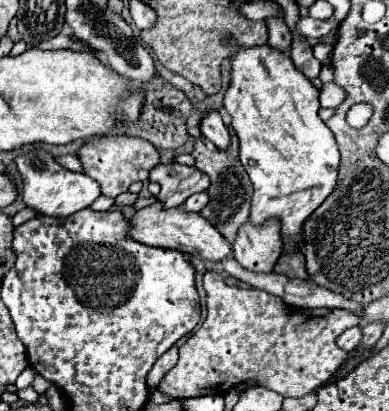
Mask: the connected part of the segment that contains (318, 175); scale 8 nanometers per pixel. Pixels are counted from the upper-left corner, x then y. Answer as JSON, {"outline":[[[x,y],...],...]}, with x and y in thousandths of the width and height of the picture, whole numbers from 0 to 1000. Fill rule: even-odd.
{"outline":[[[689,109],[612,119],[596,139],[596,207],[576,231],[576,260],[596,280],[596,309],[617,338],[617,392],[653,455],[638,538],[663,552],[689,533],[715,533],[725,552],[730,616],[766,611],[781,538],[853,470],[869,436],[874,367],[853,319],[817,285],[817,231],[817,217],[771,173],[761,173],[751,144]]]}

